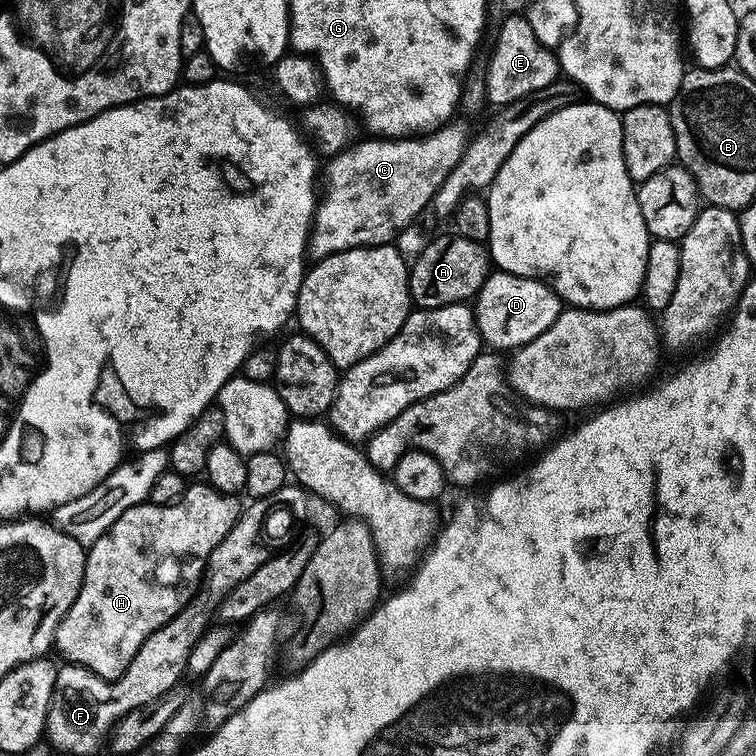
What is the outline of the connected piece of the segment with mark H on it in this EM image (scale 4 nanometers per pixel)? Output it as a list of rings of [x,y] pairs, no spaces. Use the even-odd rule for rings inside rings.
[[[200,482],[189,483],[183,496],[173,504],[145,502],[126,510],[126,514],[87,549],[80,593],[56,631],[55,651],[60,651],[67,663],[90,670],[103,680],[116,680],[130,666],[142,642],[189,607],[191,600],[188,599],[205,575],[211,552],[230,533],[242,511],[242,504],[236,501],[239,499],[235,495],[219,492],[207,482],[196,483]]]

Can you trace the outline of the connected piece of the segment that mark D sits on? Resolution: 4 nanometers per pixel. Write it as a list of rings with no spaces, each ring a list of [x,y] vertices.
[[[496,270],[484,279],[484,285],[476,293],[474,311],[481,341],[489,349],[515,350],[529,344],[534,338],[538,338],[538,334],[554,326],[562,311],[562,301],[541,280],[531,280]]]

